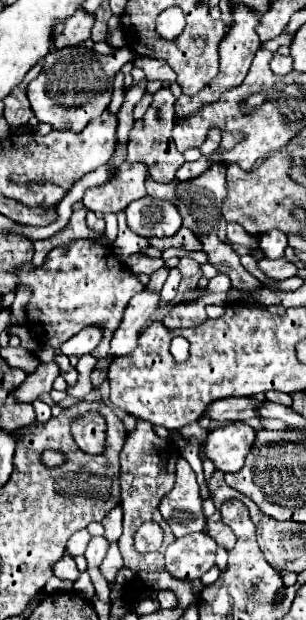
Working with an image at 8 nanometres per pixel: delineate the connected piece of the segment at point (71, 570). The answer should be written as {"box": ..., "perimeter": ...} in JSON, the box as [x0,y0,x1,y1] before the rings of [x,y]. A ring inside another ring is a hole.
{"box":[52,555,80,581],"perimeter":[[[64,555],[60,561],[56,561],[56,563],[52,563],[52,565],[54,565],[54,567],[52,567],[52,573],[54,573],[54,577],[58,577],[58,579],[74,581],[74,579],[80,575],[74,559],[68,557],[68,555]]]}

